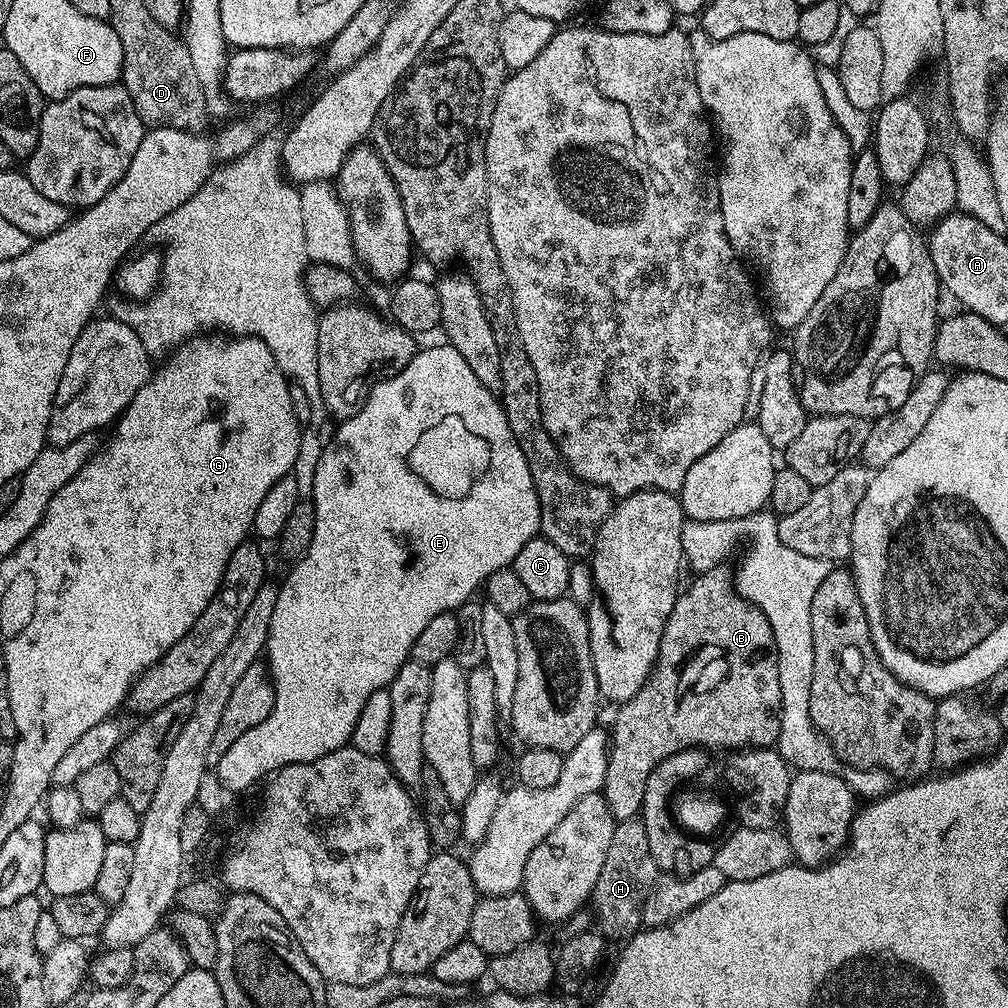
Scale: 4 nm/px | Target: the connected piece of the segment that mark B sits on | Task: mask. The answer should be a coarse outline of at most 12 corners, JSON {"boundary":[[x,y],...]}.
{"boundary":[[724,566],[670,610],[615,709],[602,793],[641,815],[687,748],[780,736],[774,634]]}

